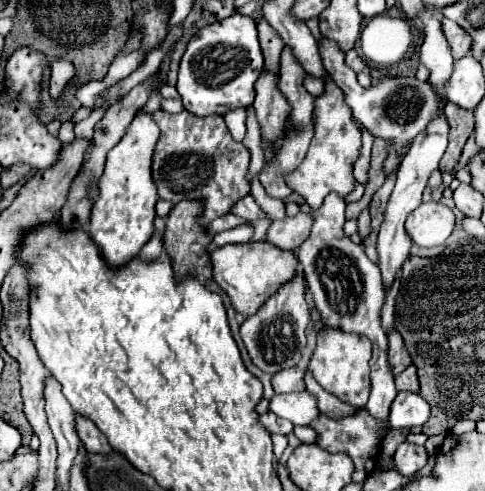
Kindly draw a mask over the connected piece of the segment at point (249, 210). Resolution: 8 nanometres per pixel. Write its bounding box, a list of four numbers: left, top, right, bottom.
[229,195,265,221]

